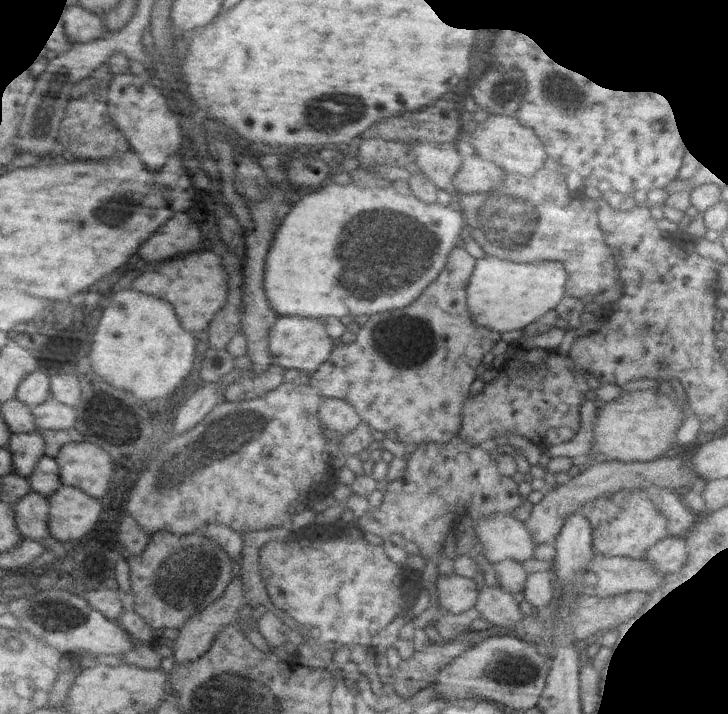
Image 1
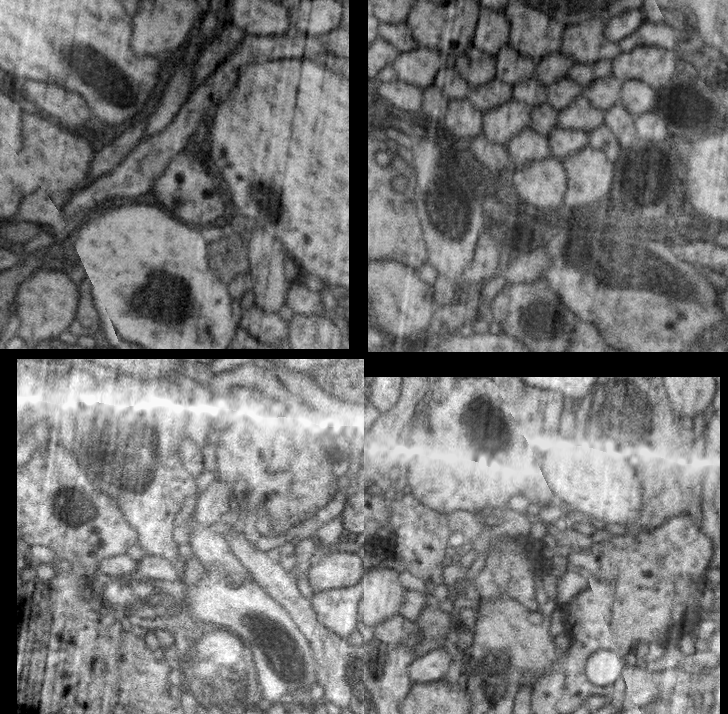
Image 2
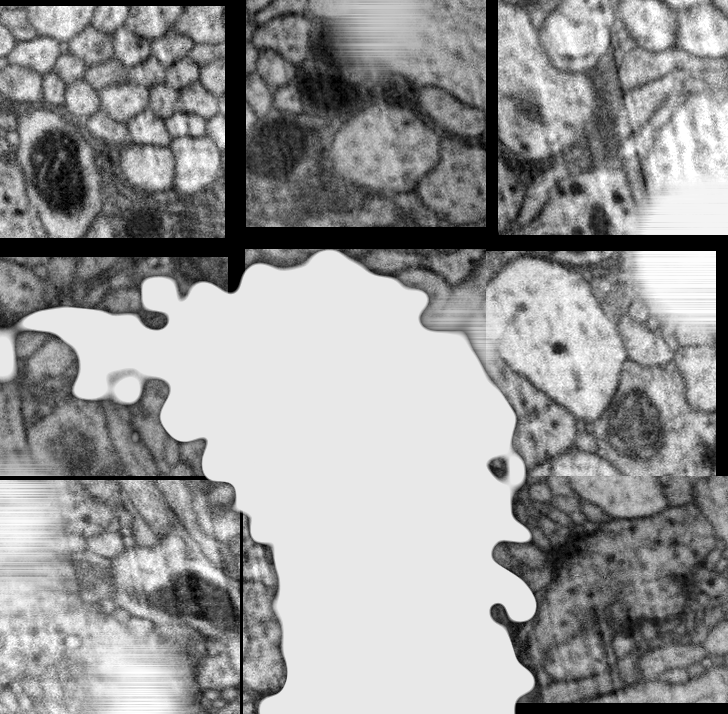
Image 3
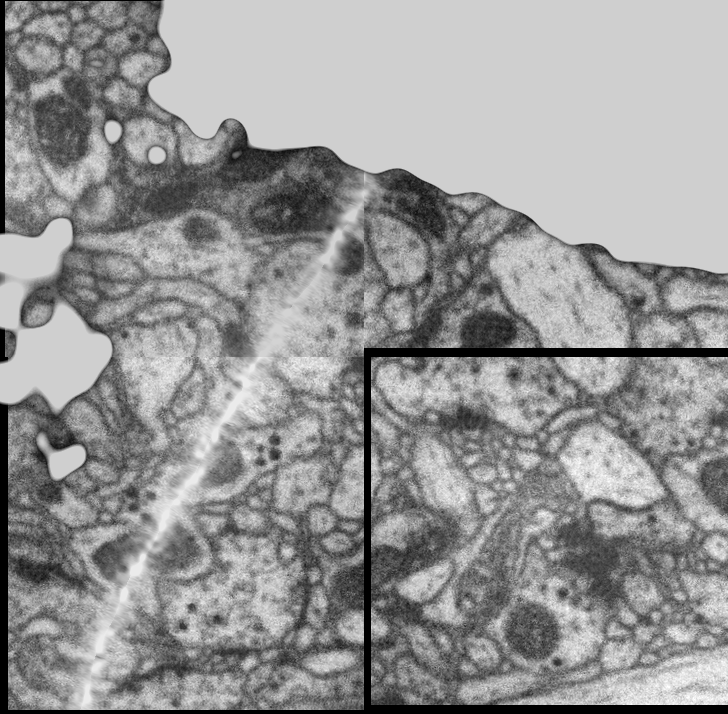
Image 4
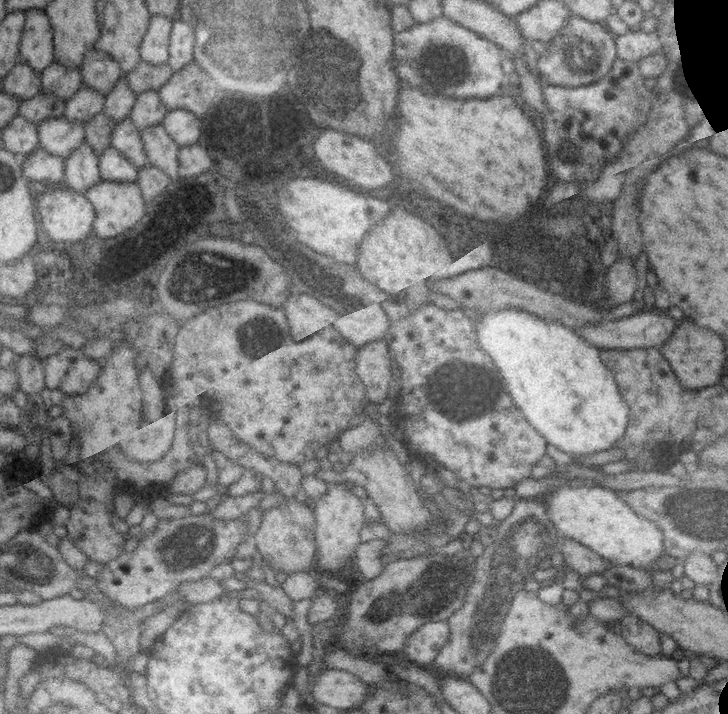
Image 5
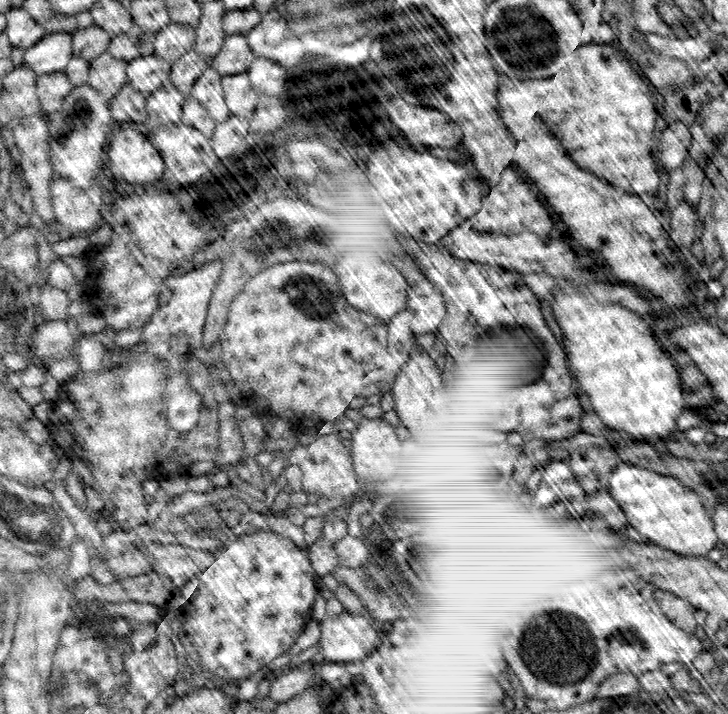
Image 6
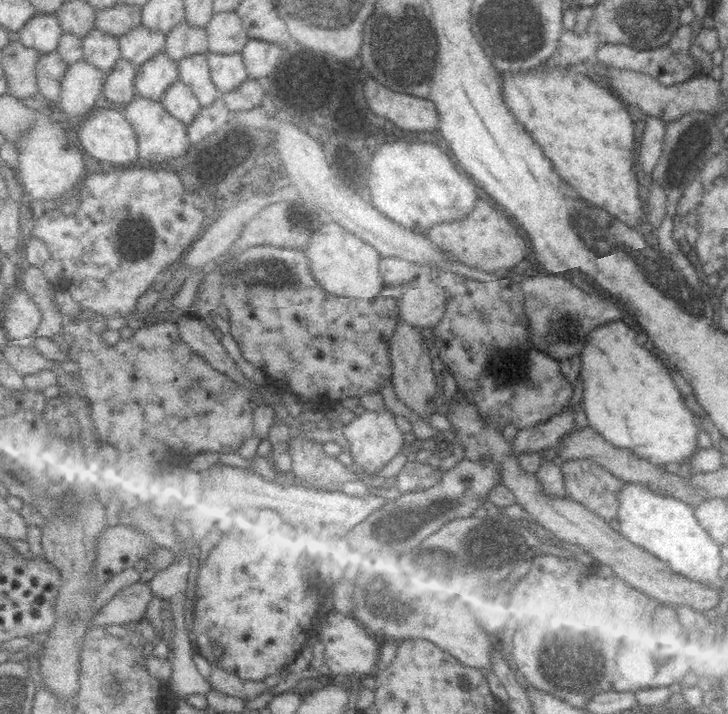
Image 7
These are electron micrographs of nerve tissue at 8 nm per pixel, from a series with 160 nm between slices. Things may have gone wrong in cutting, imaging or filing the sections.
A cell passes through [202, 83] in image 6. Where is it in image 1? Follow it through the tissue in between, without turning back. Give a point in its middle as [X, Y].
[28, 448]

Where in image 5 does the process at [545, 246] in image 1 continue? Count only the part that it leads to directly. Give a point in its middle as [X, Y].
[663, 415]

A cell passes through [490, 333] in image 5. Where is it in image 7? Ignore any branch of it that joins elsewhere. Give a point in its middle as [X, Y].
[629, 399]

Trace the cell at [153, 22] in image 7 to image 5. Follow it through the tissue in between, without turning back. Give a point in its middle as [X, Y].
[89, 103]

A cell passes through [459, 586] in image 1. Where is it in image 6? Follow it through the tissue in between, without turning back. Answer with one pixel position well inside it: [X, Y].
[327, 468]

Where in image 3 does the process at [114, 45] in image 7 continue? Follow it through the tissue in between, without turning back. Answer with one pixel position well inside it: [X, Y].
[83, 101]

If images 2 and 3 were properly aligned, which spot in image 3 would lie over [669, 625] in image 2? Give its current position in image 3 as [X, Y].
[678, 612]

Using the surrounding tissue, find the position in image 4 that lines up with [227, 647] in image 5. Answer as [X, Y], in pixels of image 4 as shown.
[237, 568]

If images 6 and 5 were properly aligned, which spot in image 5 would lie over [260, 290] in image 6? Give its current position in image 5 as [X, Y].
[191, 333]

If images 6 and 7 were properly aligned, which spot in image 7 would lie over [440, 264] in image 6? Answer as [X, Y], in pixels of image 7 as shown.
[427, 250]

